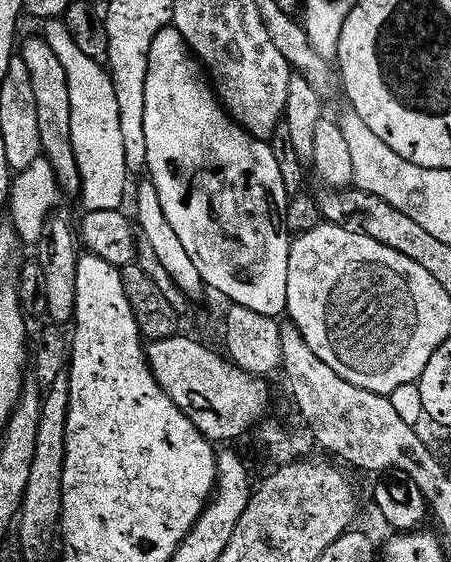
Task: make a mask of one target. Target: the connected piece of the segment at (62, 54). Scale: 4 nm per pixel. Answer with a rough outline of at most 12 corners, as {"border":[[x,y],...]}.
{"border":[[62,18],[41,31],[69,83],[79,195],[118,211],[129,176],[108,68]]}

